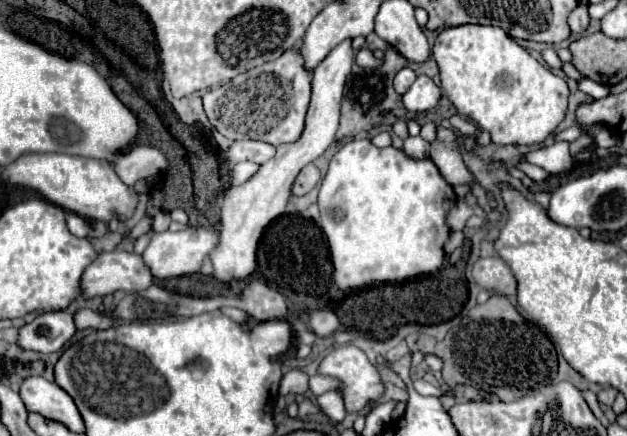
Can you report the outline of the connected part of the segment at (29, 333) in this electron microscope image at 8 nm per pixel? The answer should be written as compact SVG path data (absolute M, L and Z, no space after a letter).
M42 313L34 321L24 323L18 331L18 347L32 349L38 353L54 353L60 351L62 345L76 333L76 325L72 315L58 313Z

